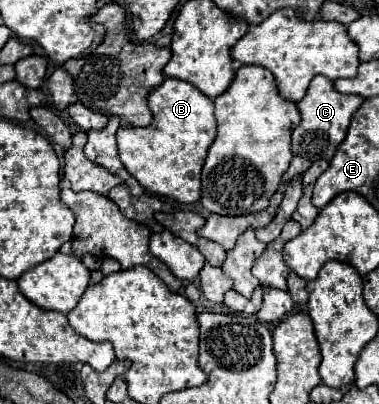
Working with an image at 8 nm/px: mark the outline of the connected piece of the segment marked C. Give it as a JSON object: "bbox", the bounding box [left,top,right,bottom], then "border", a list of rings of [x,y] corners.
{"bbox":[291,75,363,161],"border":[[[321,75],[313,77],[305,97],[301,101],[297,101],[297,107],[301,113],[301,123],[291,133],[293,155],[305,157],[309,161],[319,161],[319,159],[329,161],[333,157],[337,145],[345,139],[351,117],[359,109],[361,103],[363,103],[361,95],[343,95],[333,87],[333,81],[329,81]]]}

